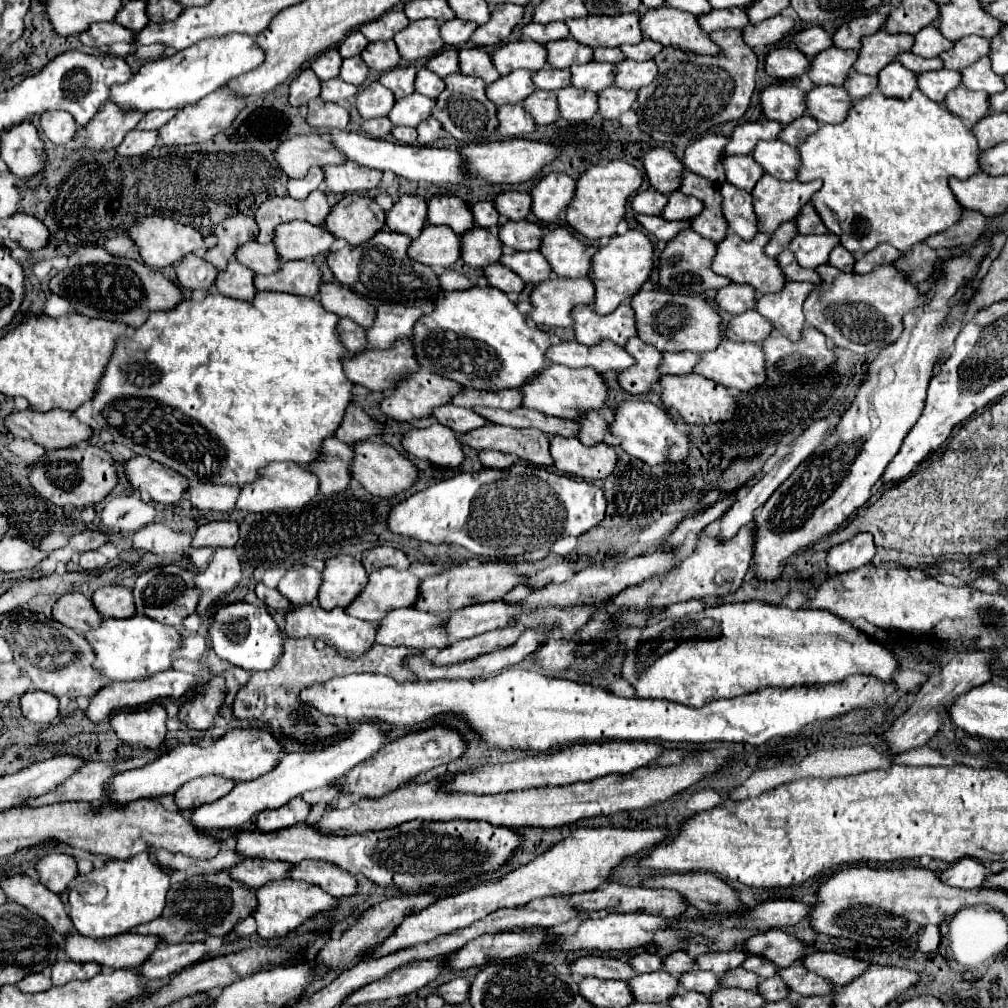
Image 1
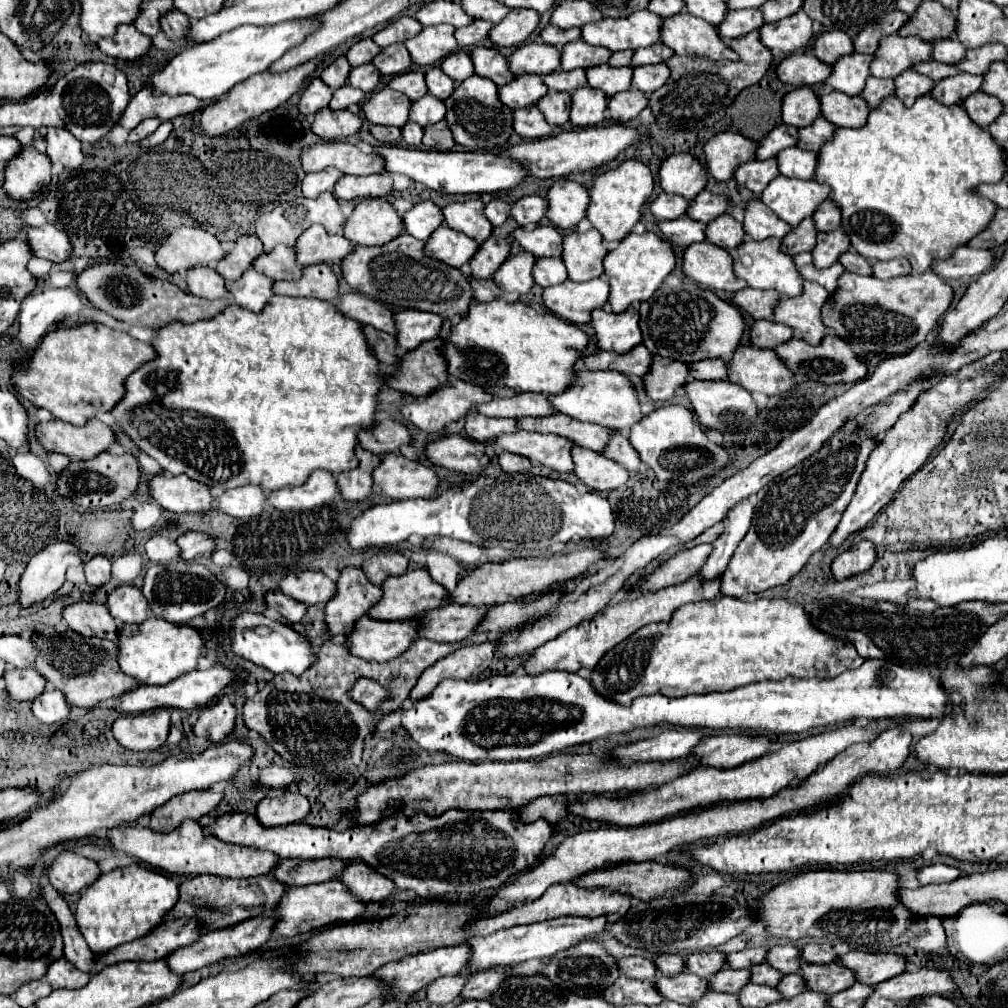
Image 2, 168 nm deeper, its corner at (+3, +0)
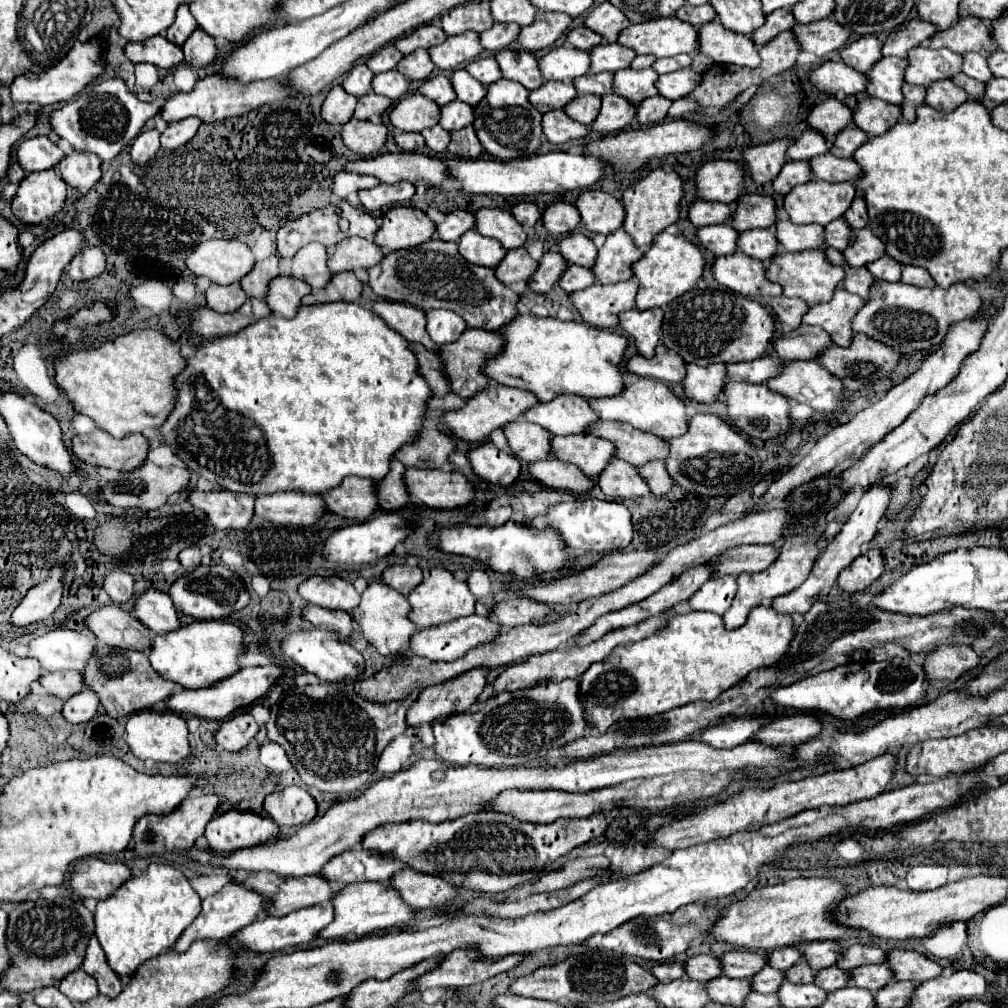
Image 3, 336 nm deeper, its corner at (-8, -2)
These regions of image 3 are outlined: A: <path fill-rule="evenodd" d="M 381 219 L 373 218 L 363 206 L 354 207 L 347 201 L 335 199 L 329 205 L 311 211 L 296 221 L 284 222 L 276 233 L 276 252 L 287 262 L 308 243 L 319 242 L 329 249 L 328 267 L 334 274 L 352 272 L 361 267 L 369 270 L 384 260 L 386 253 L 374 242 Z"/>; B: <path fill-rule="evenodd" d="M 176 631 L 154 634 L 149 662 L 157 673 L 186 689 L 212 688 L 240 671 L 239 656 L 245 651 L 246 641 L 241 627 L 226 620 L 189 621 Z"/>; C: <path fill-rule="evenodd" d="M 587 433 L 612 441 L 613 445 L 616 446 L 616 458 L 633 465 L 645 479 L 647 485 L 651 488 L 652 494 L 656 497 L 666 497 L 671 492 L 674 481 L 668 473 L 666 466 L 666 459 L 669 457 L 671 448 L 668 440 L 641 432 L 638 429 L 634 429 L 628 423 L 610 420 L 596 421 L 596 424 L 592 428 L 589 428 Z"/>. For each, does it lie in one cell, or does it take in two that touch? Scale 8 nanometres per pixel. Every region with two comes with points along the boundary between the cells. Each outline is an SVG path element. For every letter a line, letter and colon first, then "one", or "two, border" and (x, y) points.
A: two, border (373, 242), (362, 236), (346, 236), (329, 249)
B: one
C: two, border (665, 462), (656, 460), (636, 468)

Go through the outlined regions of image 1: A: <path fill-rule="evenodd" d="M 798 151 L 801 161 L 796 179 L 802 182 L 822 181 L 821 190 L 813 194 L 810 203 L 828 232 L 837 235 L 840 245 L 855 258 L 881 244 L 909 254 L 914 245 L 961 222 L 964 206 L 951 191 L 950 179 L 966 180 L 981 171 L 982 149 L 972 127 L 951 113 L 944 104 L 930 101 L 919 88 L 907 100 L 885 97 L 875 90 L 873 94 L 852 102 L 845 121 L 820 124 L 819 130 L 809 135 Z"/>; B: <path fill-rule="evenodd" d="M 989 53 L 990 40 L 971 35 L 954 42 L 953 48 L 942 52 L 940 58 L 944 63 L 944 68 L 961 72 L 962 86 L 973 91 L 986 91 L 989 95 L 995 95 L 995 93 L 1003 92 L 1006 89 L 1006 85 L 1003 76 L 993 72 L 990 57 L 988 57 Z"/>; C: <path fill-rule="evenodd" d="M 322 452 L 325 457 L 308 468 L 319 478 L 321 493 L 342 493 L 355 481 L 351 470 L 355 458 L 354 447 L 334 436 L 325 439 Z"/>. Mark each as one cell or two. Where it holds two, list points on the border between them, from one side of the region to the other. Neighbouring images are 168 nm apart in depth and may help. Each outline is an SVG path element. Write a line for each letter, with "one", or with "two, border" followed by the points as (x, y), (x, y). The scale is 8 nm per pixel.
A: one
B: two, border (987, 56), (978, 58), (965, 66), (961, 71)
C: one

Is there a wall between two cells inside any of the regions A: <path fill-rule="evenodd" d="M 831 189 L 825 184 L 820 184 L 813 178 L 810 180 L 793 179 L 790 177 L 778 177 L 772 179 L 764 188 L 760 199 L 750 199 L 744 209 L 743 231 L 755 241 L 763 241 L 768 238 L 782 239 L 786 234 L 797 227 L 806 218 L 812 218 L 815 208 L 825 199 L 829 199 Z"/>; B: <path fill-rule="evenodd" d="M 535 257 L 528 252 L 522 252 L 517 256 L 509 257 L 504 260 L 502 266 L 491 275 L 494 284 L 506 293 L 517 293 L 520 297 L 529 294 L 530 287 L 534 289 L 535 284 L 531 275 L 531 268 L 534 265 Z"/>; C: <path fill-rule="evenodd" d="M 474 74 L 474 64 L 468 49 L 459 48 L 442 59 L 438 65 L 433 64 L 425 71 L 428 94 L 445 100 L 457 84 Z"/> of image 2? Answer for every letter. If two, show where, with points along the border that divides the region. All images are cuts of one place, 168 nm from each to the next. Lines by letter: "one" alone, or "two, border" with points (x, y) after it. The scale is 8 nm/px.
A: two, border (759, 199), (779, 218), (792, 227)
B: one
C: two, border (438, 64), (446, 74), (456, 84)

